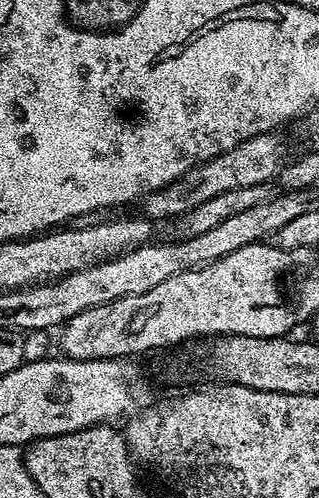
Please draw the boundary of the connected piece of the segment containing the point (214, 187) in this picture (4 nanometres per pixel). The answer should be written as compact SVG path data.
M275 134L256 135L234 149L223 151L205 163L197 163L185 173L184 178L176 179L170 185L151 192L143 200L143 214L153 221L182 217L190 209L218 197L218 193L230 193L230 189L246 189L250 185L262 185L275 180L286 162L284 147L276 140Z

